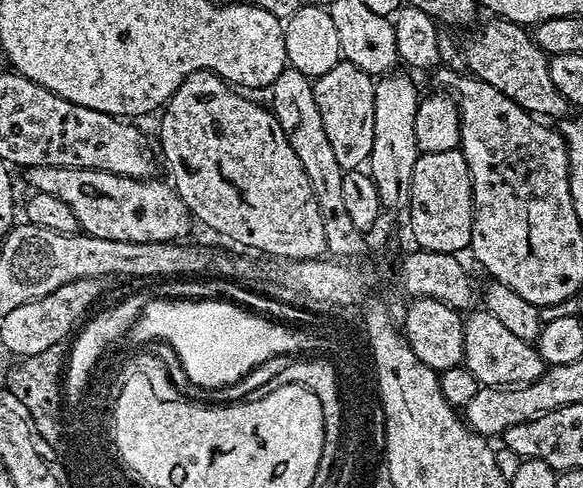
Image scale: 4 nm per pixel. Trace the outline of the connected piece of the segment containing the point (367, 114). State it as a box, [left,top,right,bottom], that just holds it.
[313,61,375,171]

